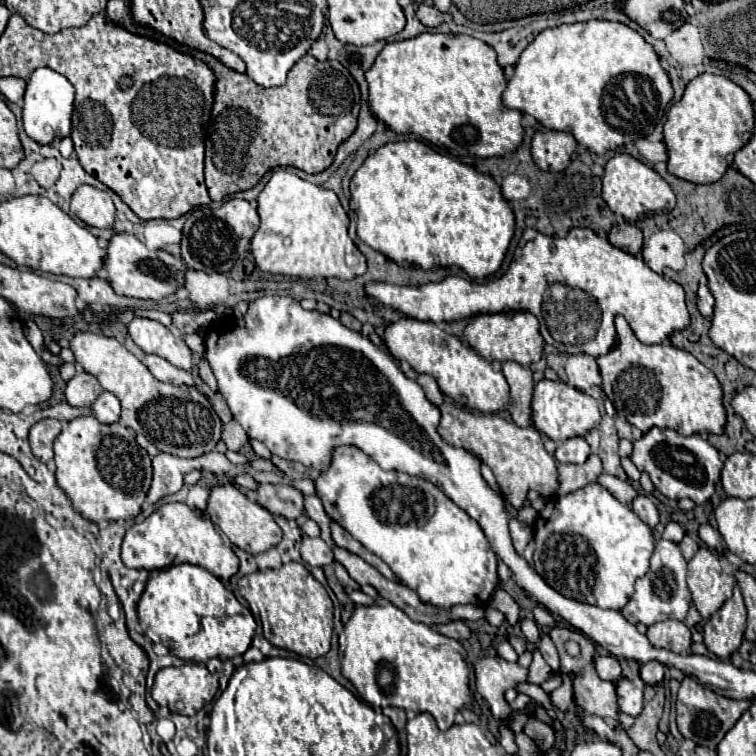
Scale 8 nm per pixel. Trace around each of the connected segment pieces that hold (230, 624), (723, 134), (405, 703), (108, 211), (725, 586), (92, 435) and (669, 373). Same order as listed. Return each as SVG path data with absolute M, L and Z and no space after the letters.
M178 564L152 574L138 602L138 618L144 634L153 643L164 644L186 662L240 656L248 650L256 630L252 612L214 574L194 564Z
M716 74L694 78L680 102L668 110L664 144L668 150L668 172L692 184L712 184L722 178L734 154L748 144L754 128L750 96L732 80Z
M378 602L372 606L356 606L352 618L344 625L344 631L338 637L339 658L344 678L348 678L362 700L374 708L396 706L412 712L428 712L434 716L440 730L448 730L454 724L454 716L460 708L472 702L472 693L468 688L468 664L466 650L458 640L438 634L434 628L410 620L400 608L390 602Z
M86 184L74 192L70 212L76 218L80 218L86 226L94 228L112 228L116 218L116 210L108 192Z
M702 546L688 562L688 588L694 606L704 620L732 596L732 576L722 570L718 556L706 546Z
M80 416L68 424L64 424L60 436L54 442L54 462L56 462L56 482L68 496L72 508L90 522L102 520L130 520L140 514L140 508L146 500L150 482L152 482L152 464L150 456L144 448L140 448L134 440L134 432L130 432L122 424L100 424L94 416Z
M616 316L616 330L618 330L618 344L604 356L598 358L600 374L602 374L602 390L604 394L612 400L616 412L624 416L630 424L638 426L642 432L648 432L652 426L658 428L672 428L682 436L692 436L692 434L720 434L724 432L726 424L726 408L722 404L722 388L716 376L704 368L690 352L684 352L676 346L670 346L670 342L648 346L642 344L624 316Z

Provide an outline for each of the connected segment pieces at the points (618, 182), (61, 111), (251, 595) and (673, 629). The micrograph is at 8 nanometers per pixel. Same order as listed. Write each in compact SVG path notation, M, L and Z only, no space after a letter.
M616 154L608 160L602 176L602 198L614 214L624 216L628 222L636 222L650 212L670 212L676 206L676 196L668 182L630 154Z
M38 68L26 86L24 94L24 130L38 144L50 144L70 136L72 130L72 104L74 104L74 88L72 84L58 72L50 68Z
M292 562L278 570L256 570L240 582L240 594L258 606L264 637L275 647L296 652L304 658L318 658L330 650L332 600L326 588L304 568Z
M680 620L656 622L656 624L648 626L646 636L656 648L666 648L676 654L686 654L692 646L690 630Z

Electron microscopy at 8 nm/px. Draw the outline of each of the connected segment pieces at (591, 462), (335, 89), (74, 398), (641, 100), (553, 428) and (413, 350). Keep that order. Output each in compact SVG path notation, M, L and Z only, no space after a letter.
M590 454L588 460L580 466L576 464L558 464L560 472L560 490L558 494L570 494L590 482L596 482L596 478L602 474L602 462L596 454Z
M192 50L192 56L208 64L208 68L212 68L216 76L216 100L212 104L212 116L206 136L206 164L204 164L206 188L210 192L210 198L216 202L224 200L228 194L250 190L260 182L260 178L268 170L276 166L296 166L308 174L318 174L326 170L332 164L338 146L356 130L358 118L356 98L360 98L360 90L356 80L340 62L334 60L318 62L314 56L306 54L288 72L288 80L284 86L260 88L246 74L238 74L226 68L210 54Z
M78 370L76 376L66 384L64 394L66 402L72 404L74 408L90 408L94 400L102 394L102 386L92 374Z
M578 22L548 28L522 52L514 76L510 78L502 100L506 108L530 114L548 130L570 132L578 144L586 146L592 154L604 154L618 146L636 142L654 132L662 120L674 90L660 66L658 56L644 38L620 22Z
M540 380L534 386L534 400L532 400L532 420L534 426L552 438L554 442L558 440L568 440L574 436L584 436L592 428L598 428L602 416L598 410L598 402L588 396L586 392L566 384L566 382L552 382L552 380Z
M400 318L386 326L384 342L396 360L406 360L418 374L430 374L440 390L454 400L454 396L466 396L468 408L480 412L498 412L508 404L508 382L502 372L496 372L472 348L464 346L454 334L444 332L434 322L420 322L414 318Z

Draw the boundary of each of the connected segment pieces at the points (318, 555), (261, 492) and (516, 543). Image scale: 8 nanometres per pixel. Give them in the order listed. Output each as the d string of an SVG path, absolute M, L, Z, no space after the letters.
M304 536L302 546L300 546L300 554L302 554L302 560L310 566L326 566L326 564L334 562L332 548L322 538Z
M258 484L256 502L268 512L284 518L298 518L304 514L304 494L294 486Z
M510 520L508 522L508 528L510 528L510 538L512 538L512 546L518 554L524 552L526 544L532 540L532 528L526 526L526 524L520 524L518 520Z

